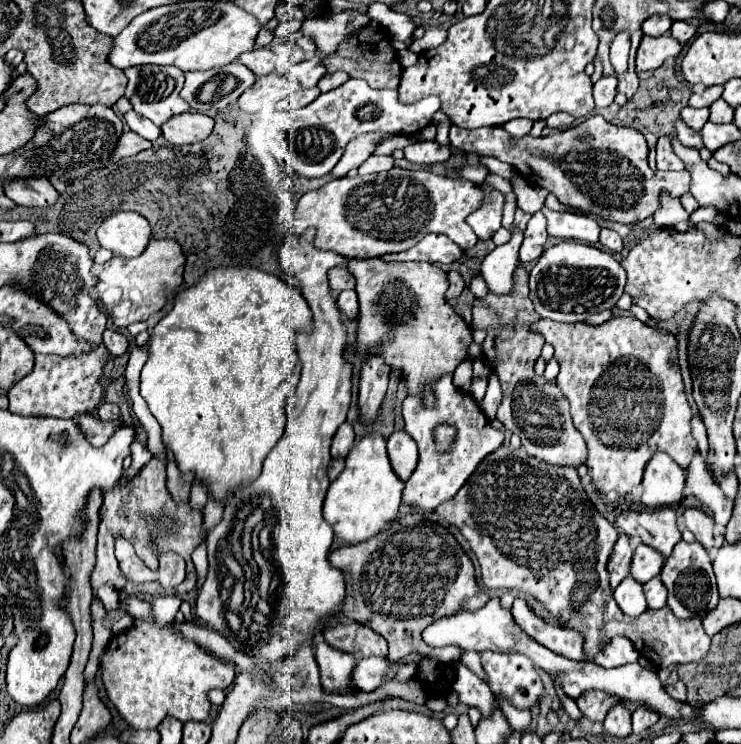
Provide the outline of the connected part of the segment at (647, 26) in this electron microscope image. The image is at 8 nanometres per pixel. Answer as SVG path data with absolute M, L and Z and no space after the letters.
M652 15L652 17L648 17L648 19L644 21L642 31L644 31L646 35L660 37L660 35L666 35L666 33L670 31L672 23L674 23L674 21L672 21L668 15Z

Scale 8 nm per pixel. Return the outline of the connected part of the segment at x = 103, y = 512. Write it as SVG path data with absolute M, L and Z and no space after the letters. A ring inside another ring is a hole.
M154 455L152 461L148 461L148 465L144 465L144 469L140 469L140 475L128 479L126 485L122 485L122 481L116 481L116 485L112 489L104 491L104 503L100 507L100 529L98 529L98 549L96 549L96 565L94 571L90 575L90 585L92 589L98 589L100 585L106 585L110 581L114 581L120 591L124 593L142 593L142 585L134 585L130 583L120 567L118 561L114 557L114 541L116 537L124 537L128 539L134 549L136 555L144 561L144 565L148 569L158 569L158 557L160 553L166 551L174 551L178 555L184 557L186 561L186 579L182 585L178 585L178 593L190 593L196 589L198 583L198 575L192 563L192 551L204 541L204 529L202 529L202 511L192 509L190 501L186 503L178 503L172 499L172 495L166 489L166 473L164 473L164 459Z

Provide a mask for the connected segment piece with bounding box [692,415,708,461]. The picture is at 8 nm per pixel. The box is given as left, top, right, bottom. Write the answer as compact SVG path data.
M696 415L696 417L692 419L692 433L694 433L694 439L698 441L700 453L702 453L704 461L706 461L706 455L708 455L708 441L706 441L706 427L704 427L700 415Z

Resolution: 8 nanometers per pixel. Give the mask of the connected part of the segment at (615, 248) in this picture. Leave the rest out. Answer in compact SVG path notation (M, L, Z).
M602 229L600 231L600 245L610 249L612 253L620 253L622 251L622 237L610 229Z

